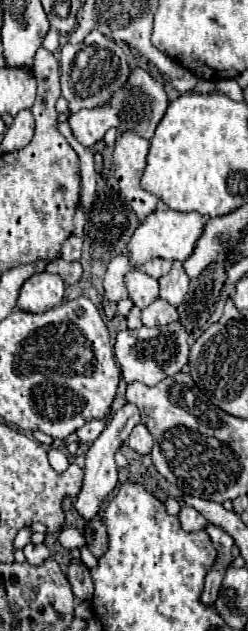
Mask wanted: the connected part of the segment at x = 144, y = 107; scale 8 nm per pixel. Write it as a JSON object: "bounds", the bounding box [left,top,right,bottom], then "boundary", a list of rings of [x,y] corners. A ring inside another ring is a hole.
{"bounds":[68,68,168,148],"boundary":[[[132,68],[126,84],[112,94],[110,100],[106,100],[100,106],[94,108],[84,108],[72,118],[68,118],[70,128],[80,144],[86,148],[94,146],[100,140],[100,134],[106,134],[110,128],[118,128],[118,132],[136,132],[138,136],[150,140],[156,132],[156,126],[164,118],[168,108],[168,94],[160,82],[156,82],[146,70],[142,68]]]}

